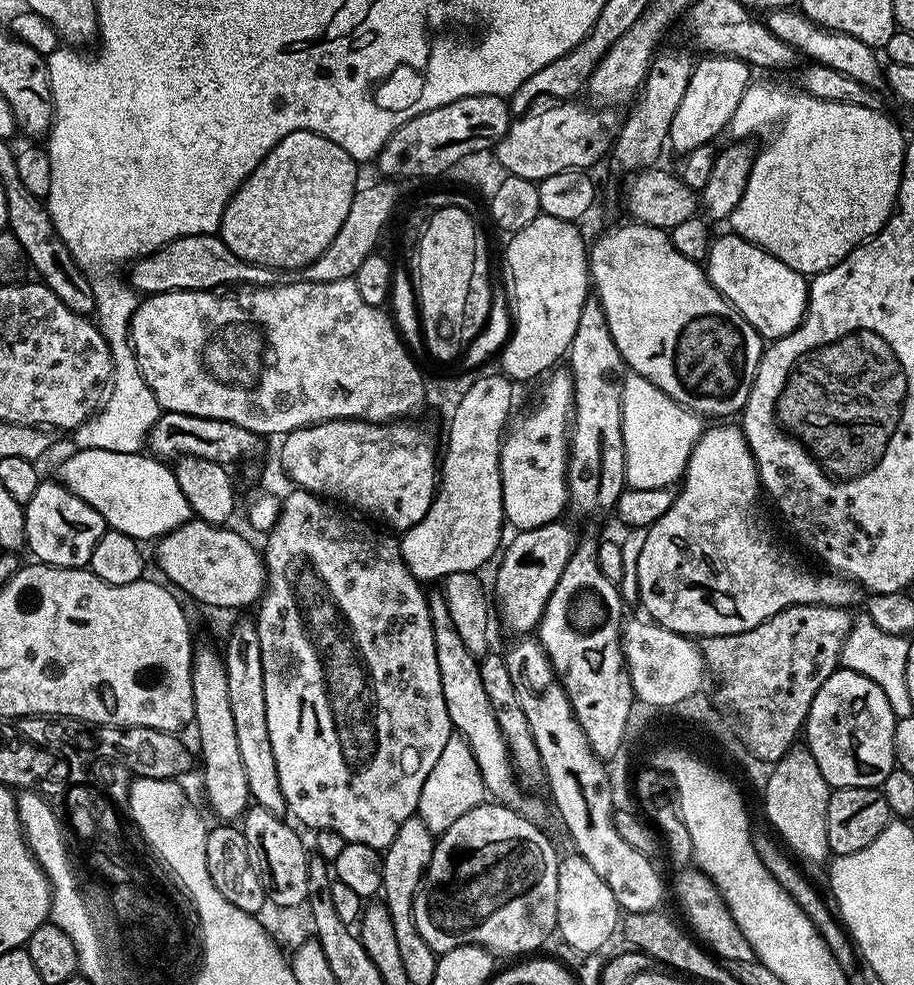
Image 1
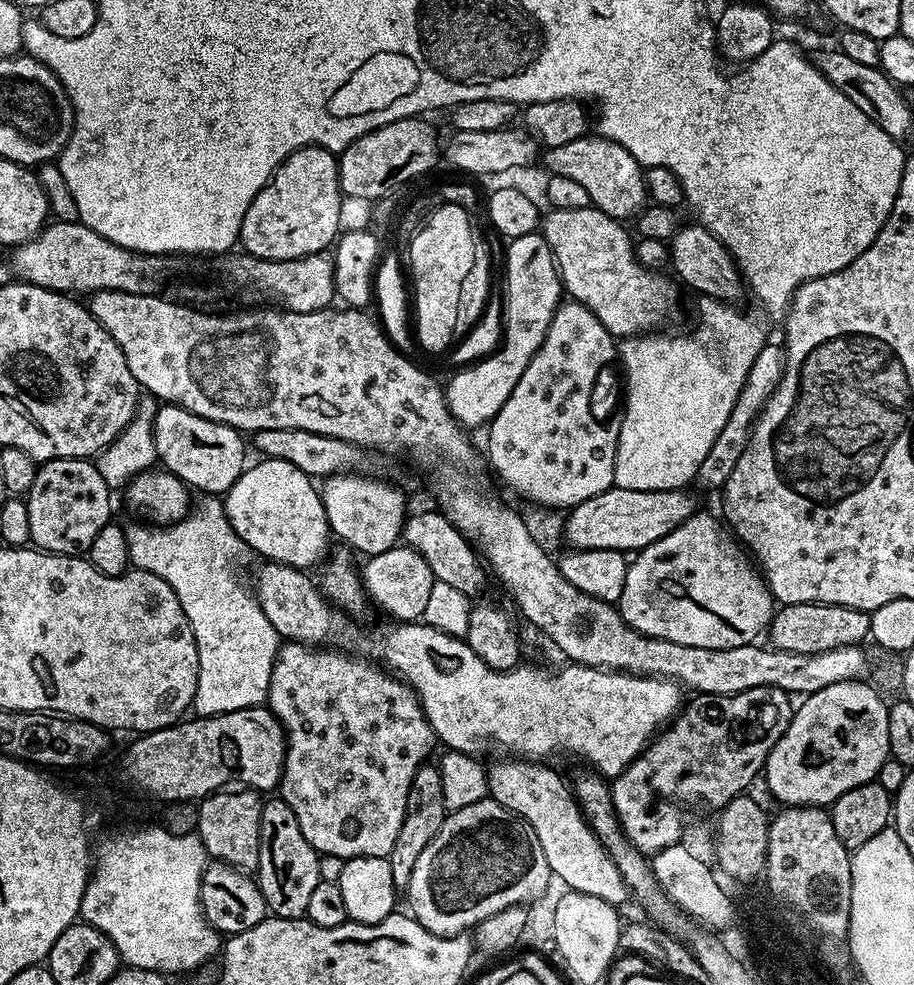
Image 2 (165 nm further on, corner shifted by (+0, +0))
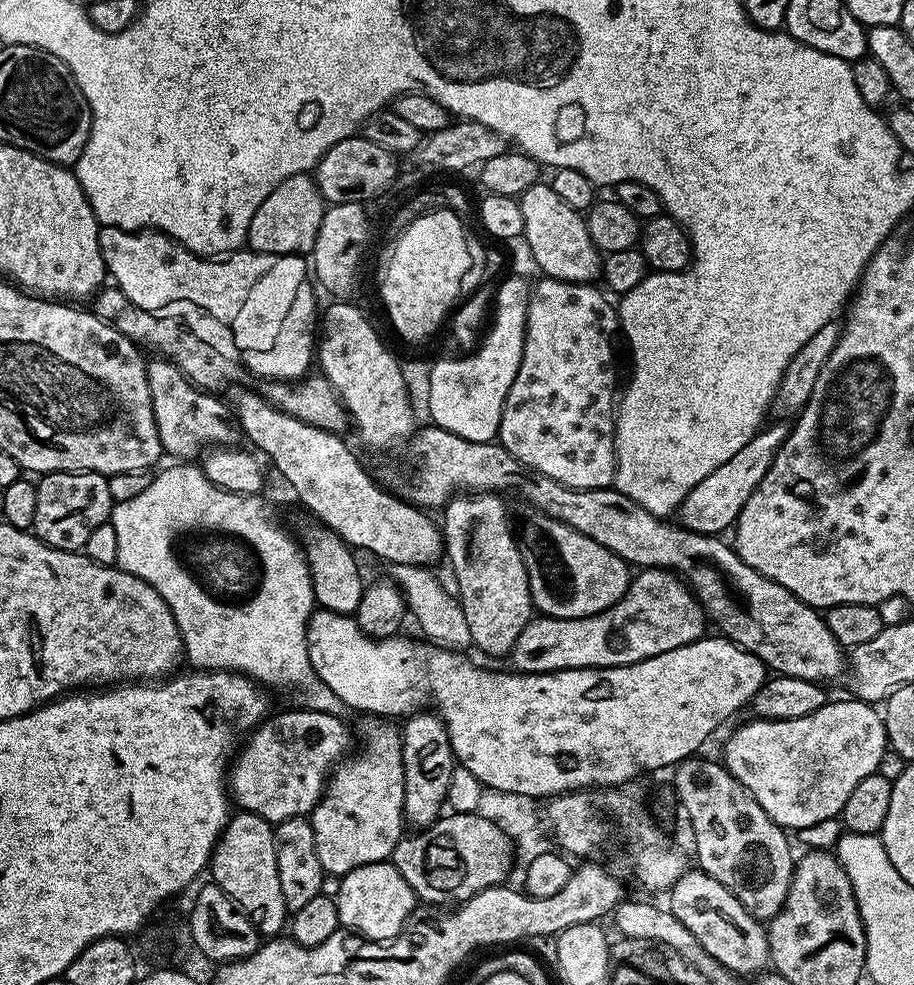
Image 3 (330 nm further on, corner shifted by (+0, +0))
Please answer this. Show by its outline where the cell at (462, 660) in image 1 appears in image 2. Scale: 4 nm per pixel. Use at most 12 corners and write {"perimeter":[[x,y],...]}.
{"perimeter":[[549,765],[487,769],[489,797],[531,826],[553,877],[617,908],[622,874]]}

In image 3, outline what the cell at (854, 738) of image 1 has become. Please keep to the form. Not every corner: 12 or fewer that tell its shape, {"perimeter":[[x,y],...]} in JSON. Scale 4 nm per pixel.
{"perimeter":[[871,703],[749,719],[722,763],[785,830],[837,819],[888,748]]}

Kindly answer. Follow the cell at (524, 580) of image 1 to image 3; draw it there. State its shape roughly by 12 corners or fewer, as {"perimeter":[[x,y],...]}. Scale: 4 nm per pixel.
{"perimeter":[[769,423],[698,482],[678,520],[724,534],[750,502],[787,423]]}

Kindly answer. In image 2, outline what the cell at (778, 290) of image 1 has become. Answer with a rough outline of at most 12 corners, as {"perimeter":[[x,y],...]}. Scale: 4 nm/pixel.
{"perimeter":[[699,222],[672,235],[670,268],[700,296],[736,302],[746,285]]}

